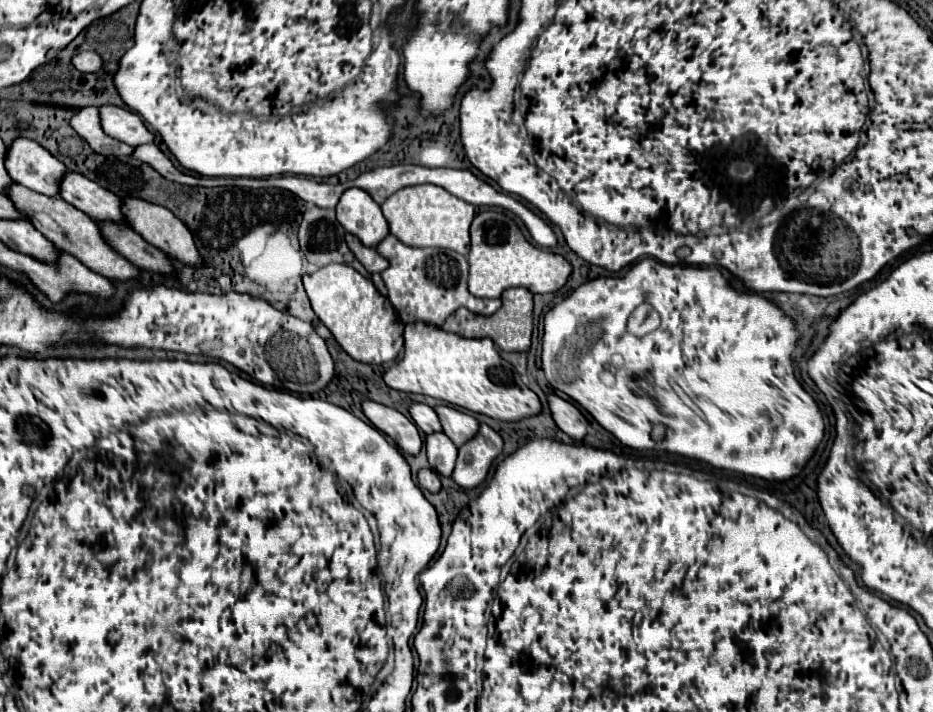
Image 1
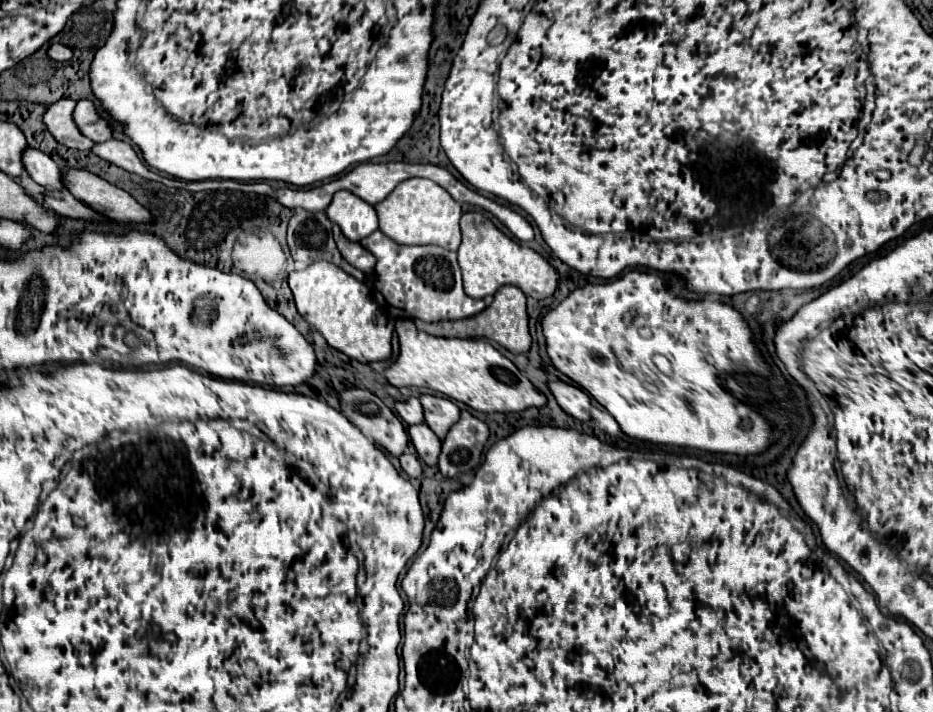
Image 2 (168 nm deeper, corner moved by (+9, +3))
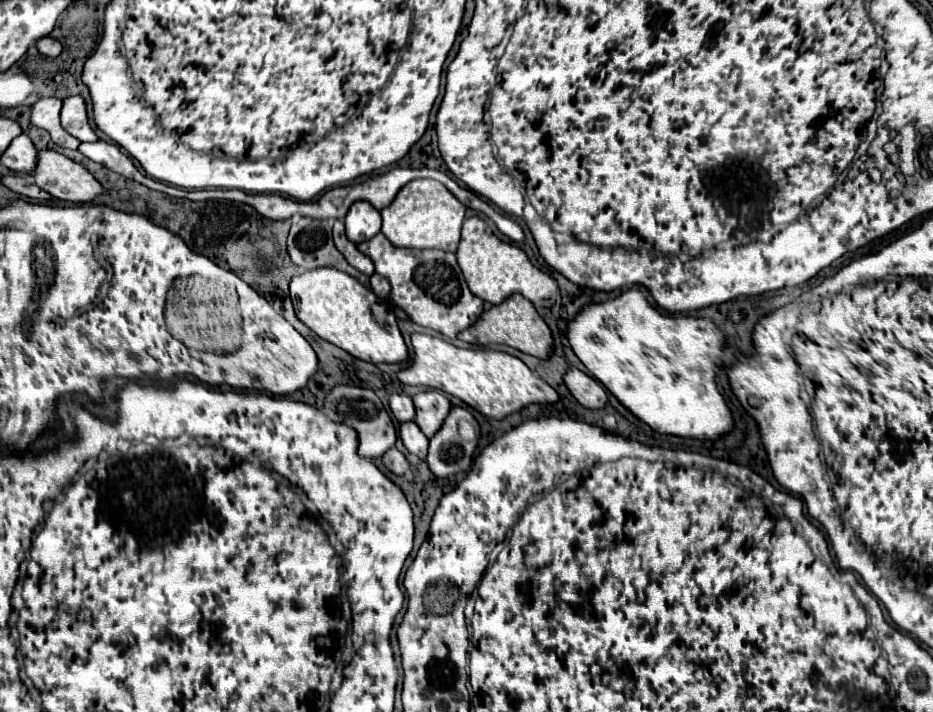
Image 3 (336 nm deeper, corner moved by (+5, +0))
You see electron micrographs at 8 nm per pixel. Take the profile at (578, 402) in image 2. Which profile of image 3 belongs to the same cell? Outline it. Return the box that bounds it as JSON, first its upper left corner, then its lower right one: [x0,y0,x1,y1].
[565,368,607,408]

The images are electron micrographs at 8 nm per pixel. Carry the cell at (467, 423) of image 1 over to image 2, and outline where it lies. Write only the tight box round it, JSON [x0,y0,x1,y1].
[421,395,459,439]

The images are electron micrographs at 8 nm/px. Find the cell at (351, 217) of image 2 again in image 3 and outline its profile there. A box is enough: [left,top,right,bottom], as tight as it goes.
[343,202,381,244]

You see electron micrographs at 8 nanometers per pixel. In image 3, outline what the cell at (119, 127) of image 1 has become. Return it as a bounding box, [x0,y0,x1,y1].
[61,96,97,142]

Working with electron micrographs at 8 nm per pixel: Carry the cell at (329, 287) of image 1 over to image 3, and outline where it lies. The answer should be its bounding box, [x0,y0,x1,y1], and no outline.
[291,268,409,364]

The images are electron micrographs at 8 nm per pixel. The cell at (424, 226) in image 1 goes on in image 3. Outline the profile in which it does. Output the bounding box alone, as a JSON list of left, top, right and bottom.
[381,180,465,252]

